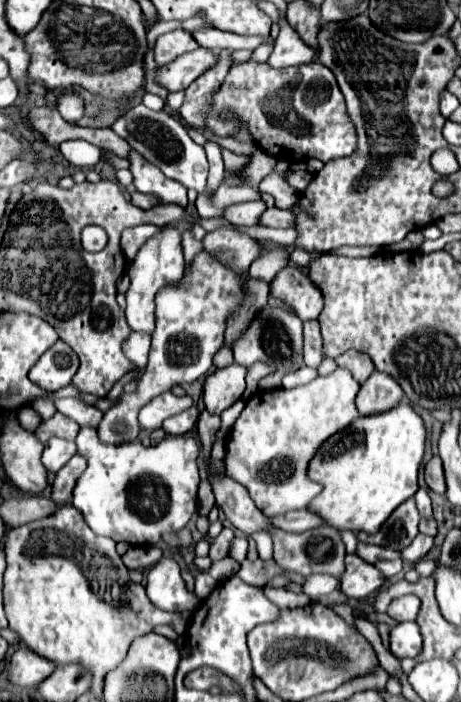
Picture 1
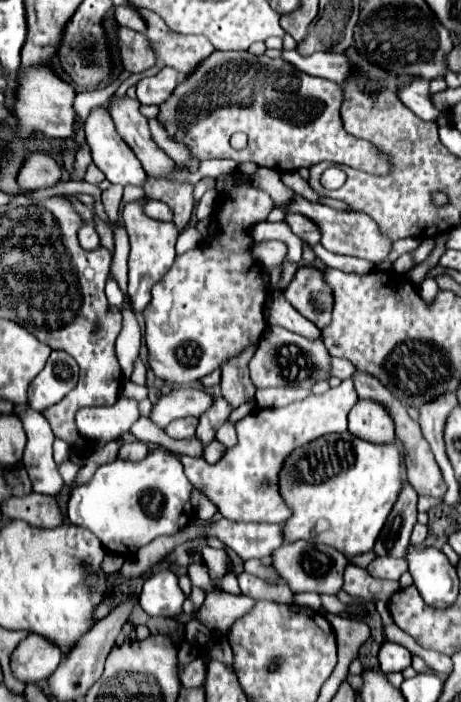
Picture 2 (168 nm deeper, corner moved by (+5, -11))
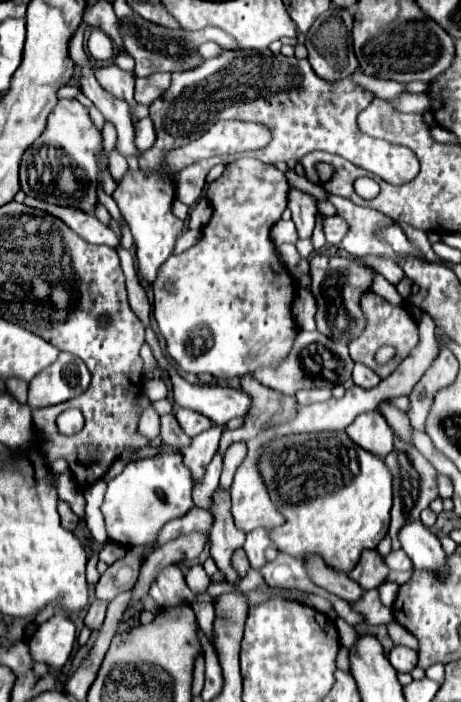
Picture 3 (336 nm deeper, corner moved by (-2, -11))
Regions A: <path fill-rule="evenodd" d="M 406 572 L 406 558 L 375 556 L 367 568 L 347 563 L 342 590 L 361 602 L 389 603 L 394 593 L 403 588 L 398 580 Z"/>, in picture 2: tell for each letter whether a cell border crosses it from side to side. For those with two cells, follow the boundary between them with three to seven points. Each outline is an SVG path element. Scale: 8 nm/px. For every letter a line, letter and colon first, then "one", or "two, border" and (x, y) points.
A: two, border (366, 568), (375, 577), (397, 581)

